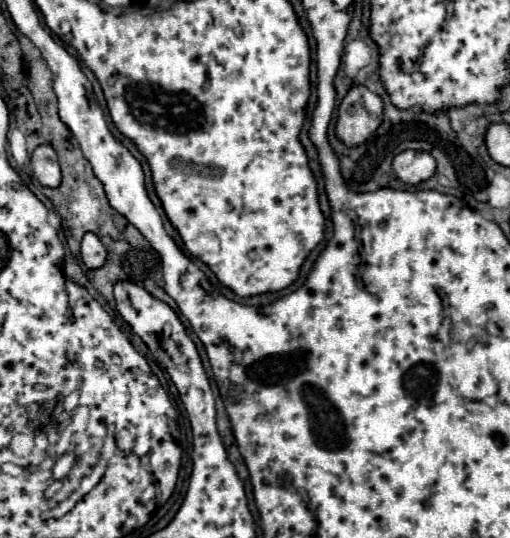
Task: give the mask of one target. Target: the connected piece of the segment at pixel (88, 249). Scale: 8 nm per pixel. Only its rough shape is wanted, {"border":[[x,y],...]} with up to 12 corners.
{"border":[[86,232],[80,256],[86,268],[106,262],[106,248],[96,234]]}

